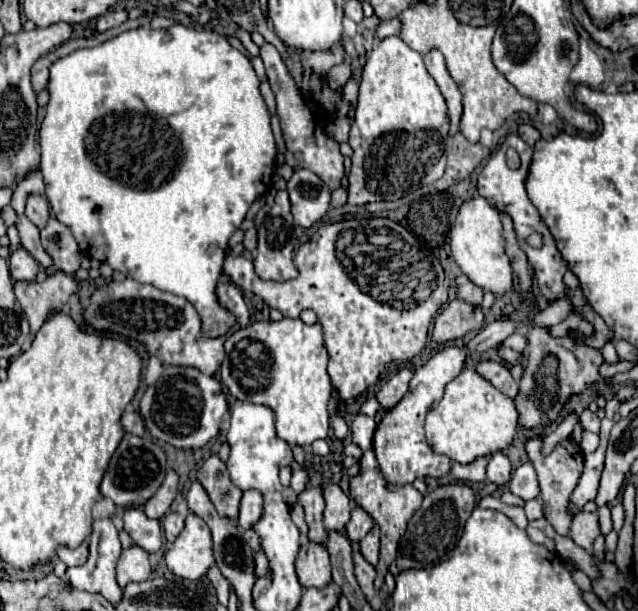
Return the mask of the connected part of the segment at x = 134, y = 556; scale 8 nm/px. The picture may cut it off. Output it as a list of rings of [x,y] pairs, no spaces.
[[[137,544],[121,552],[119,564],[117,564],[117,580],[121,586],[127,586],[135,580],[145,580],[151,574],[149,566],[149,554],[141,550]]]

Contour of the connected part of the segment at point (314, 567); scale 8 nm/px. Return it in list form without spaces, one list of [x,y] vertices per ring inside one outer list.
[[[305,542],[299,548],[295,570],[303,588],[325,588],[331,582],[329,552],[317,542]]]

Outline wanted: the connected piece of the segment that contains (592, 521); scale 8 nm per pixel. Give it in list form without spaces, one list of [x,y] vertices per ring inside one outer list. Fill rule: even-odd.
[[[581,510],[579,514],[573,516],[573,522],[571,522],[571,528],[569,528],[569,538],[585,548],[587,552],[593,550],[593,540],[597,538],[599,534],[599,524],[597,524],[597,514],[591,514],[591,512],[585,512]]]

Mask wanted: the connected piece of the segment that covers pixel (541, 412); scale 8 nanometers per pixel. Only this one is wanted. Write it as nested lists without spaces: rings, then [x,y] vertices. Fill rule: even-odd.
[[[529,326],[527,340],[527,366],[519,382],[519,396],[515,398],[515,404],[519,410],[519,424],[525,428],[535,428],[551,424],[571,394],[577,394],[599,380],[597,370],[601,366],[601,352],[591,348],[585,338],[573,338],[571,334],[557,338],[547,326]],[[551,358],[555,360],[553,370],[547,368],[547,360]]]

